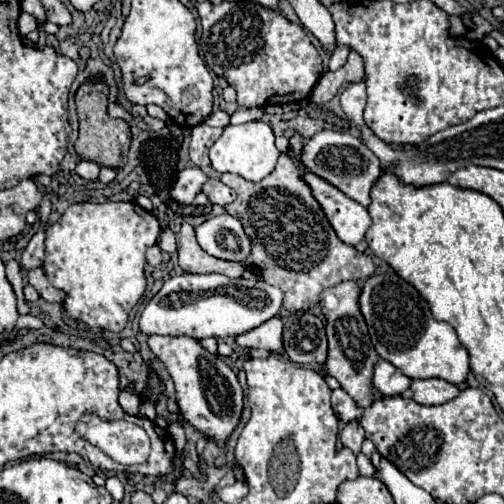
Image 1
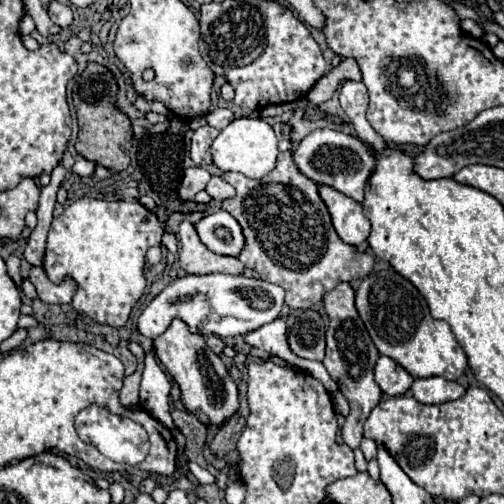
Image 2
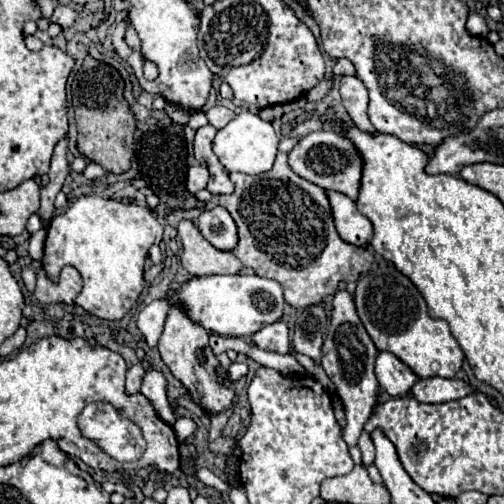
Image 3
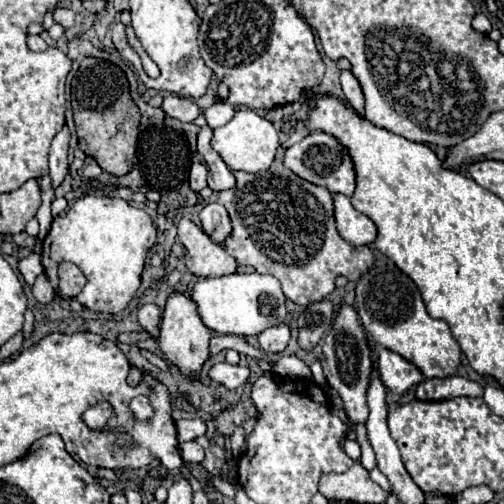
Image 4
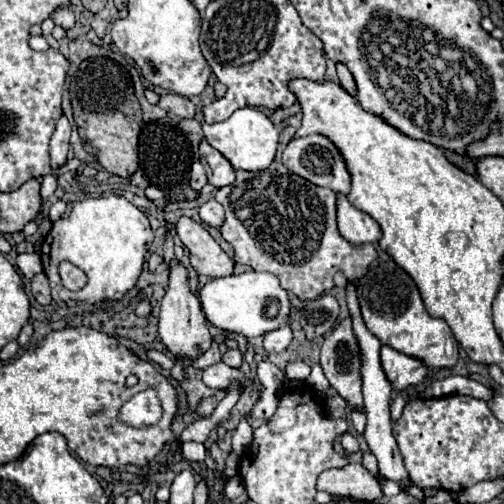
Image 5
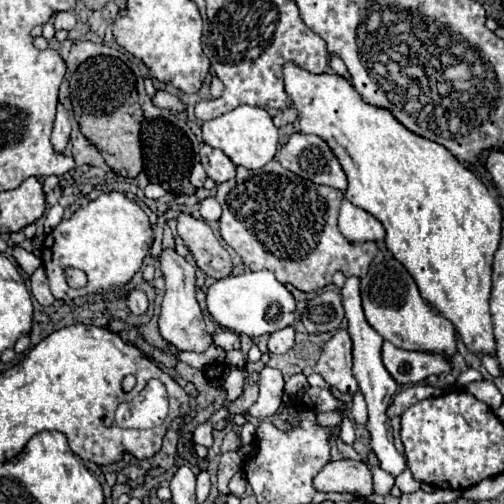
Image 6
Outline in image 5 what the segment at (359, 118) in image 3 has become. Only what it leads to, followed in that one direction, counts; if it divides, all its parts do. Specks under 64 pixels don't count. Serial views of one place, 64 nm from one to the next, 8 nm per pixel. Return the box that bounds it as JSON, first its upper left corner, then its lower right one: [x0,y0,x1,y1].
[336,62,356,94]

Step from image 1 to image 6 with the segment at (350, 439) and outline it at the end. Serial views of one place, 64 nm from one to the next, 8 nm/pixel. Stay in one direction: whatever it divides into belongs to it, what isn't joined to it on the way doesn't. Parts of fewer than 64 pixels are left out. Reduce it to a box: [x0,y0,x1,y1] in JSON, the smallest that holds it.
[314,328,358,394]

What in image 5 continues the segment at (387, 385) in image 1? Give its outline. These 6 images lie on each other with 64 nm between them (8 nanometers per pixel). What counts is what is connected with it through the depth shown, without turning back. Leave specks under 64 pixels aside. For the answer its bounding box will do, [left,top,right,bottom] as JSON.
[382,346,430,390]

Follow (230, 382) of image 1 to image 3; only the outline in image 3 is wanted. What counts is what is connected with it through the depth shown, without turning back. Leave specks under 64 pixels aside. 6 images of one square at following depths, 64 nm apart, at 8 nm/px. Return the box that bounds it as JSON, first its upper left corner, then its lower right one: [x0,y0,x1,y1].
[158,306,234,414]

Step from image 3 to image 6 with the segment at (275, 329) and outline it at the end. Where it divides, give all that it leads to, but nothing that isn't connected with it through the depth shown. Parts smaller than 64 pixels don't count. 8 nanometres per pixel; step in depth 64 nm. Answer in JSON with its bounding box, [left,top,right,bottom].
[268,326,294,354]

